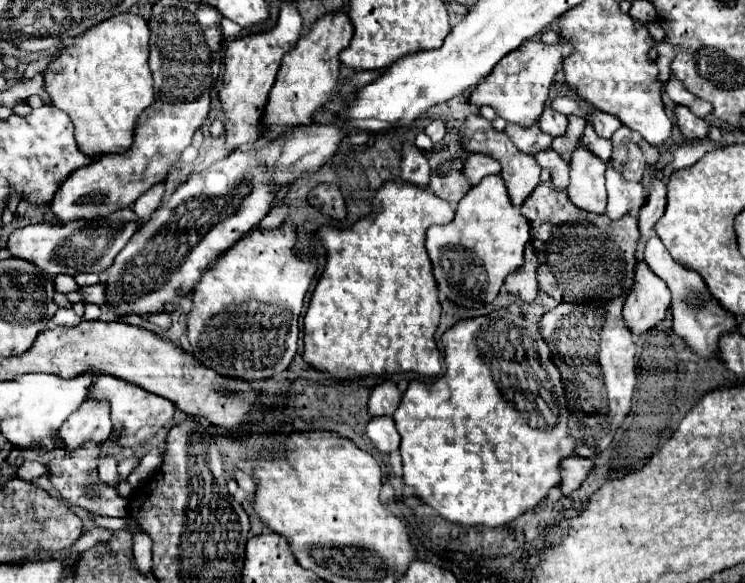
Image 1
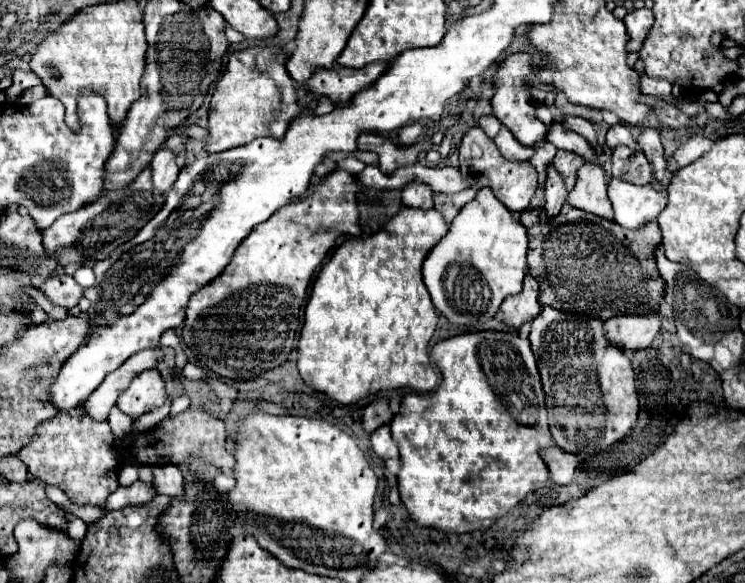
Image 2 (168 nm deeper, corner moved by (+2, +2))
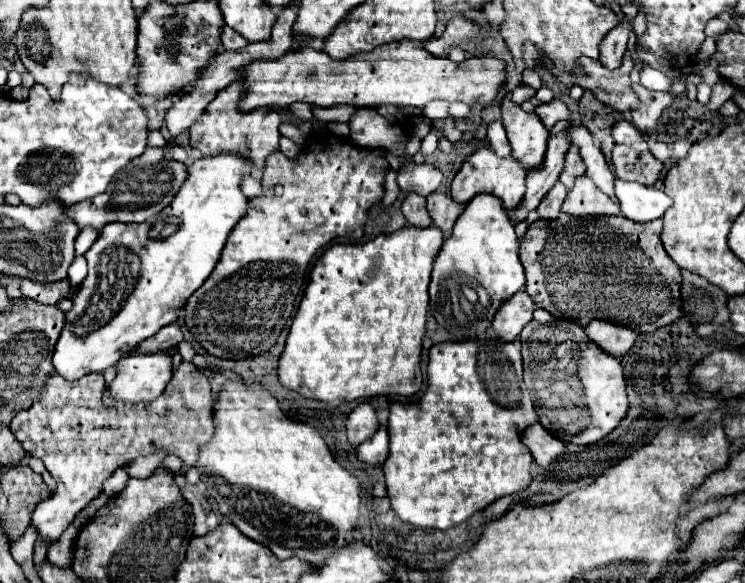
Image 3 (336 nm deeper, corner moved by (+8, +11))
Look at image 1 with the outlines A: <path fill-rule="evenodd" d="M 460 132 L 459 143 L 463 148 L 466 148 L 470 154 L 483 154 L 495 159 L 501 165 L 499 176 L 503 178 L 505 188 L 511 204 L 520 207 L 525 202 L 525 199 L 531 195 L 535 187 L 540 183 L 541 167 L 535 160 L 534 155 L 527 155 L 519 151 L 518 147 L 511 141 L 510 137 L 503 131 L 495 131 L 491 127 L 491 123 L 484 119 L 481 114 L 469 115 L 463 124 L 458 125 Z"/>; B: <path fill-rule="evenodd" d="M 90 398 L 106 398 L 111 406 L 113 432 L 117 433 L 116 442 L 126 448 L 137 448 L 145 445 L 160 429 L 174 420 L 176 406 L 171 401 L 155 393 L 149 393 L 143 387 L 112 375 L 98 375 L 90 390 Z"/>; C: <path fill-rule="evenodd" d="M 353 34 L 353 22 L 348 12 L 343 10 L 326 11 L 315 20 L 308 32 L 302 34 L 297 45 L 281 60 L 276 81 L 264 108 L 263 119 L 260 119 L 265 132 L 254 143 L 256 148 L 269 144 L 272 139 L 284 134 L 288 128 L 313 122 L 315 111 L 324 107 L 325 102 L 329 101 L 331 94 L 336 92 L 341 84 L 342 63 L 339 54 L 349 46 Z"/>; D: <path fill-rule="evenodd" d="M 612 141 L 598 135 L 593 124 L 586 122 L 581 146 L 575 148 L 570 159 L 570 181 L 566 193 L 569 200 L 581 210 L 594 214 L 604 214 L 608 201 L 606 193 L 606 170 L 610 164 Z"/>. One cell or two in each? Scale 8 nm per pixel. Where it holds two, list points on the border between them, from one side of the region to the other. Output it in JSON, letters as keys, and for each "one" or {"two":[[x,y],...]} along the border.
{"A":"one","B":"one","C":"one","D":{"two":[[581,145],[594,154],[607,164]]}}

